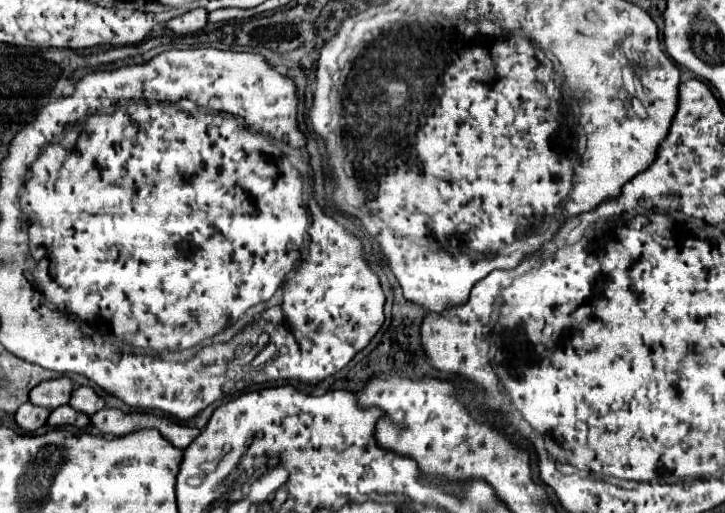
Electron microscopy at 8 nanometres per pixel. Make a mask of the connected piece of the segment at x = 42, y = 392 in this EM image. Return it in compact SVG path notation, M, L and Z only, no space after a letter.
M68 376L54 378L50 382L42 382L30 390L30 402L42 408L58 408L68 404L72 392L72 380Z

